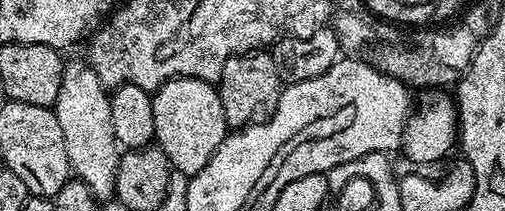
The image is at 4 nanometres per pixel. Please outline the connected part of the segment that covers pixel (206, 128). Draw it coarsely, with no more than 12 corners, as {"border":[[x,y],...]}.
{"border":[[169,79],[152,95],[154,143],[200,173],[228,134],[217,86]]}

